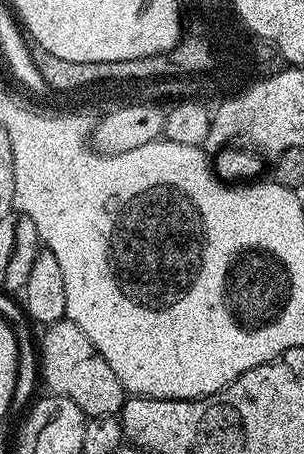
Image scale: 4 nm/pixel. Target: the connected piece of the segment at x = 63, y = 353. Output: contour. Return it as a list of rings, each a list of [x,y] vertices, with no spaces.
[[[60,320],[49,326],[42,337],[42,377],[51,394],[67,397],[87,417],[113,417],[121,414],[128,396],[112,367],[92,347],[90,340],[71,321]]]

